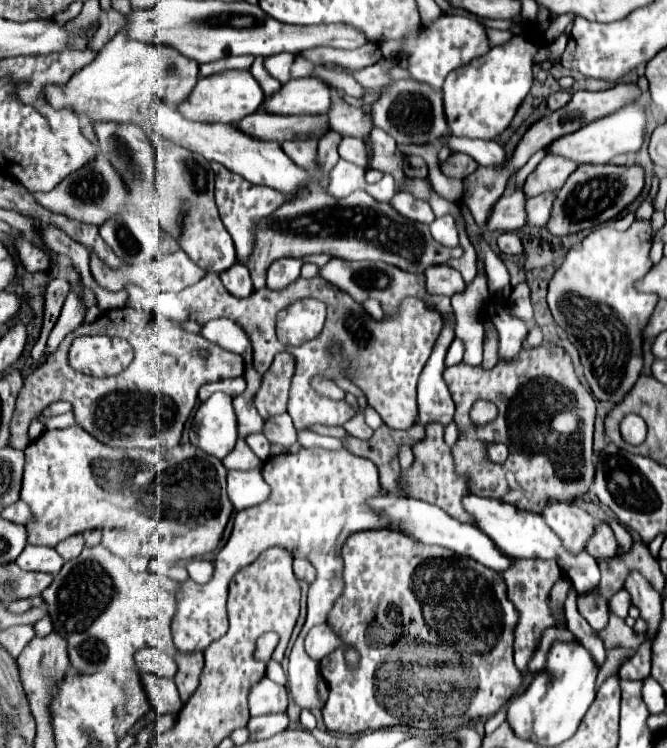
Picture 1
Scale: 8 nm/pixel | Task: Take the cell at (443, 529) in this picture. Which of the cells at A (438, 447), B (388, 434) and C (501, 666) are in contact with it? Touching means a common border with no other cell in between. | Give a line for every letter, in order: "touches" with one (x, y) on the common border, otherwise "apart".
A: touches (443, 510)
B: touches (398, 495)
C: touches (447, 549)

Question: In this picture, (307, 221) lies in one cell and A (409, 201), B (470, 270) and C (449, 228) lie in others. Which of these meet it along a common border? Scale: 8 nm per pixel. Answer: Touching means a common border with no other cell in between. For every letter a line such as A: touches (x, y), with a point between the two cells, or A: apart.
A: touches (405, 217)
B: touches (463, 252)
C: touches (432, 237)

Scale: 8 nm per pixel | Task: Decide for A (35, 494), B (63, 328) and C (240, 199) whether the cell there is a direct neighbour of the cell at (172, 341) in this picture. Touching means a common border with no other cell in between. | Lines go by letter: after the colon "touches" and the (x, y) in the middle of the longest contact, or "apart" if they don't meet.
A: touches (94, 436)
B: touches (60, 344)
C: apart

